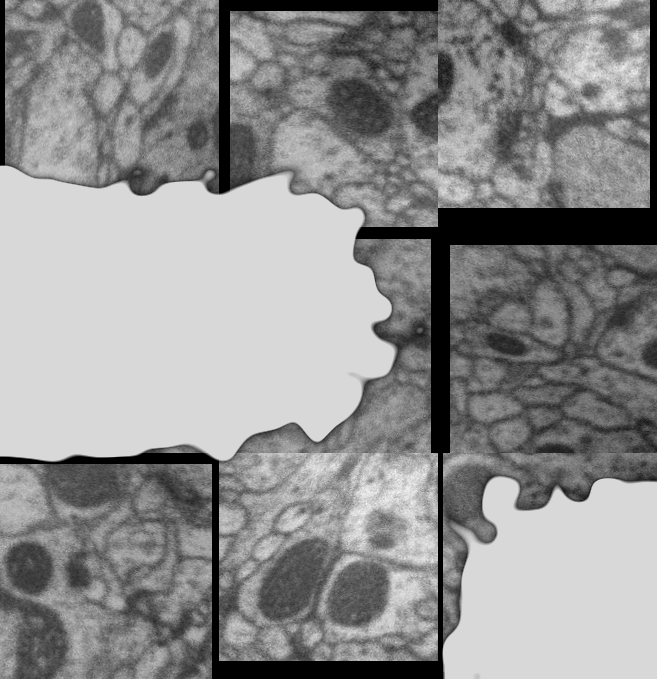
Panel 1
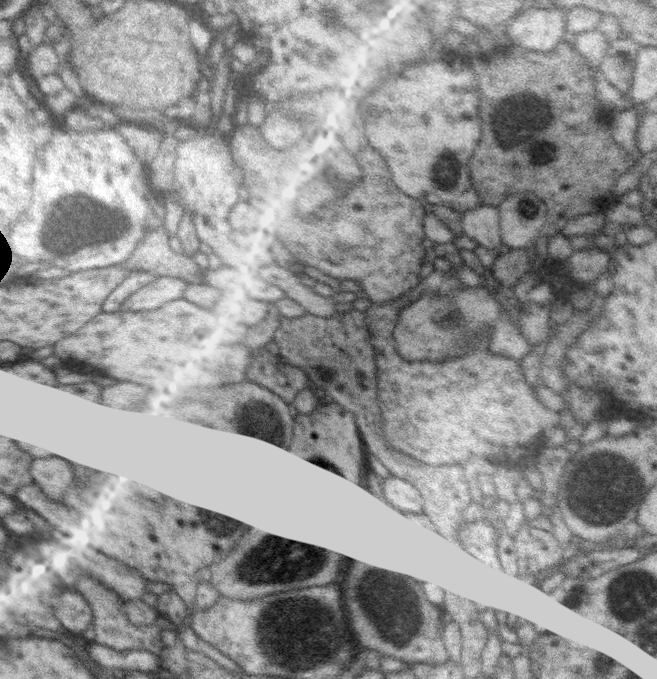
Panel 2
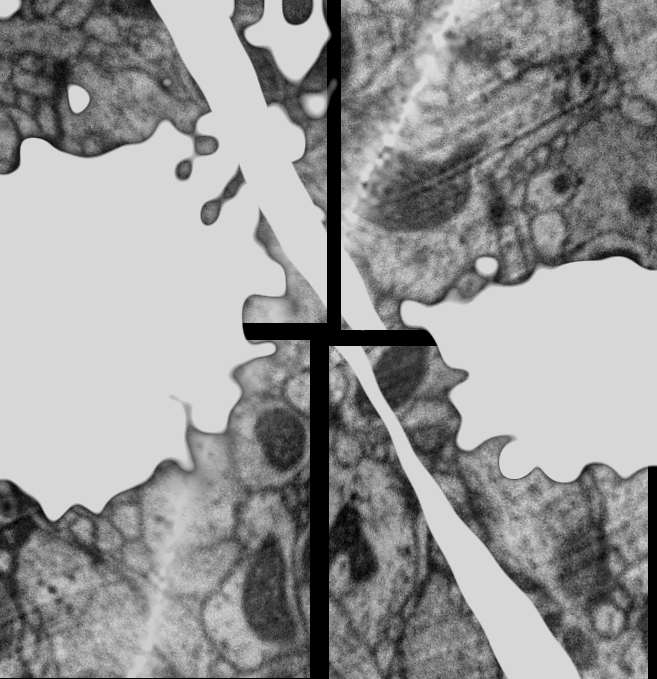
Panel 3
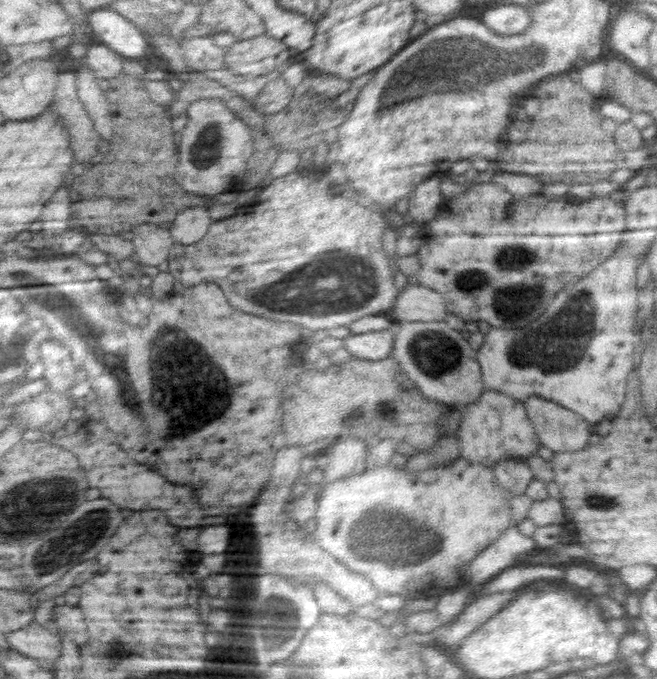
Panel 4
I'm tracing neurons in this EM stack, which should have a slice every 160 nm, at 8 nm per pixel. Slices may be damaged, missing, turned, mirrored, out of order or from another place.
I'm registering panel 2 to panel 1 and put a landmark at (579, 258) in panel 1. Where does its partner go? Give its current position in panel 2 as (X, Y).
(205, 109)

